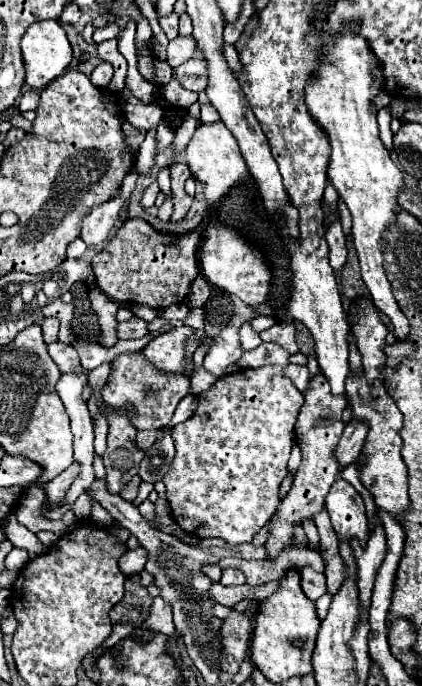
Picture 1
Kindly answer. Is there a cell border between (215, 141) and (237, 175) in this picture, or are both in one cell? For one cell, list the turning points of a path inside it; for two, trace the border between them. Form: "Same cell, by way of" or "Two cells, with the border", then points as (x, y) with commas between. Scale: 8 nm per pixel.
Same cell, by way of (214, 142)

